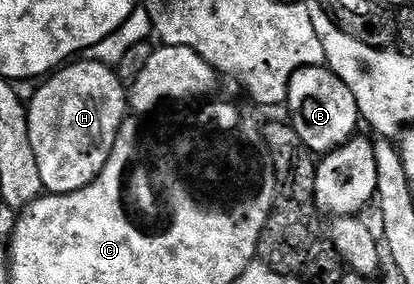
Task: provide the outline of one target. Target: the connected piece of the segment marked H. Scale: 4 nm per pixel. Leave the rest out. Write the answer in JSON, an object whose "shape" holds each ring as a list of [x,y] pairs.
{"shape":[[[73,61],[68,65],[62,66],[60,69],[52,72],[40,84],[41,88],[33,95],[33,100],[28,100],[29,108],[29,132],[31,133],[31,149],[35,151],[35,161],[39,163],[39,177],[41,178],[41,186],[48,194],[51,195],[69,195],[72,191],[83,189],[87,185],[91,185],[99,177],[99,173],[109,166],[109,158],[111,157],[111,149],[117,140],[117,134],[127,118],[127,87],[117,76],[116,70],[108,63],[94,63],[92,61],[84,61],[85,63],[77,63],[81,61]]]}

